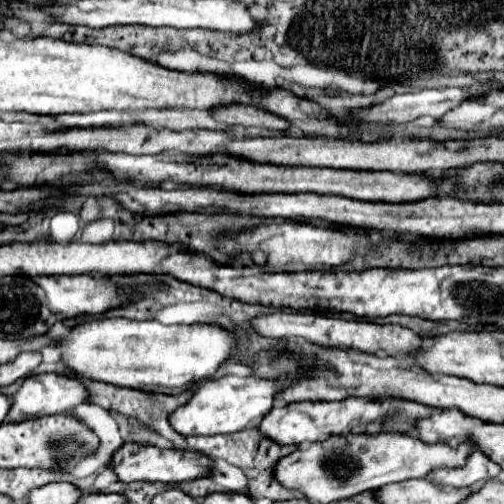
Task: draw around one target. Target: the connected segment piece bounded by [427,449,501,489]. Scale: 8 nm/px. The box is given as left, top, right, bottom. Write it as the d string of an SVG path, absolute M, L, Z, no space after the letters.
M473 451L469 453L467 461L463 467L439 467L433 469L427 479L439 487L455 487L455 489L463 489L463 487L473 487L477 483L483 483L487 479L497 477L501 469L497 467L497 463L489 461L487 455L483 455L481 451Z

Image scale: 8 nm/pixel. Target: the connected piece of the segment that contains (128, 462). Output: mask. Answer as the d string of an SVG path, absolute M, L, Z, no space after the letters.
M125 443L121 445L109 461L109 469L117 475L117 481L131 483L131 481L163 481L163 483L179 483L179 481L191 481L207 475L207 457L195 451L183 451L183 449L159 449L153 445L137 445L137 443Z

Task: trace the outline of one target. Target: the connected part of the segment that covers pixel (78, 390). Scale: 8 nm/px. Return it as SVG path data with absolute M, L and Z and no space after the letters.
M41 373L41 375L31 375L23 381L21 389L11 397L11 409L7 413L9 423L19 423L29 417L43 417L43 415L55 415L55 413L65 413L77 407L87 399L85 387L77 379L69 379L65 375L57 373Z

